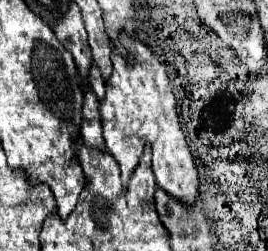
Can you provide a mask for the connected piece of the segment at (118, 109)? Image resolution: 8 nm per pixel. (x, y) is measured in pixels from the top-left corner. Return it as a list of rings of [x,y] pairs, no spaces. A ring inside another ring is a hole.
[[[122,34],[120,40],[124,42],[124,46],[128,46],[130,56],[126,60],[120,54],[112,54],[114,68],[110,80],[106,82],[106,98],[104,102],[100,102],[102,128],[104,128],[104,140],[108,152],[120,164],[122,182],[128,184],[134,168],[142,158],[144,146],[150,144],[152,170],[158,186],[172,198],[184,204],[194,204],[194,198],[198,198],[200,180],[198,180],[196,162],[186,144],[186,136],[180,128],[180,120],[176,112],[176,96],[170,88],[168,74],[146,44],[134,40],[128,34]]]

